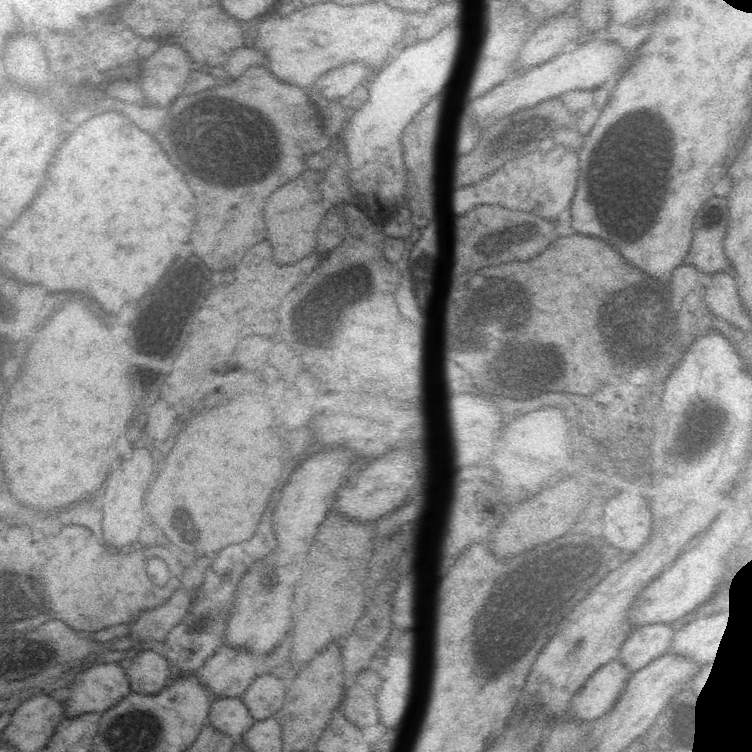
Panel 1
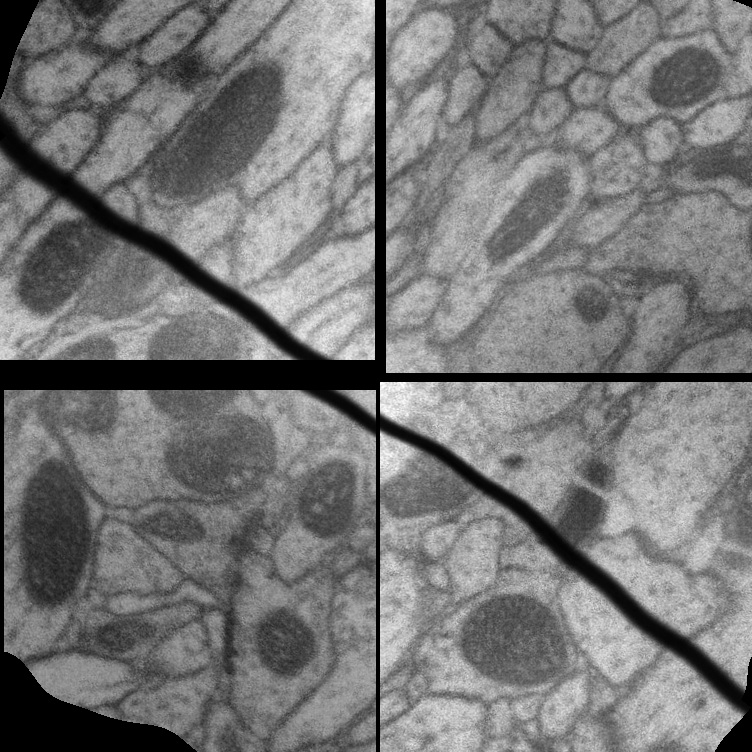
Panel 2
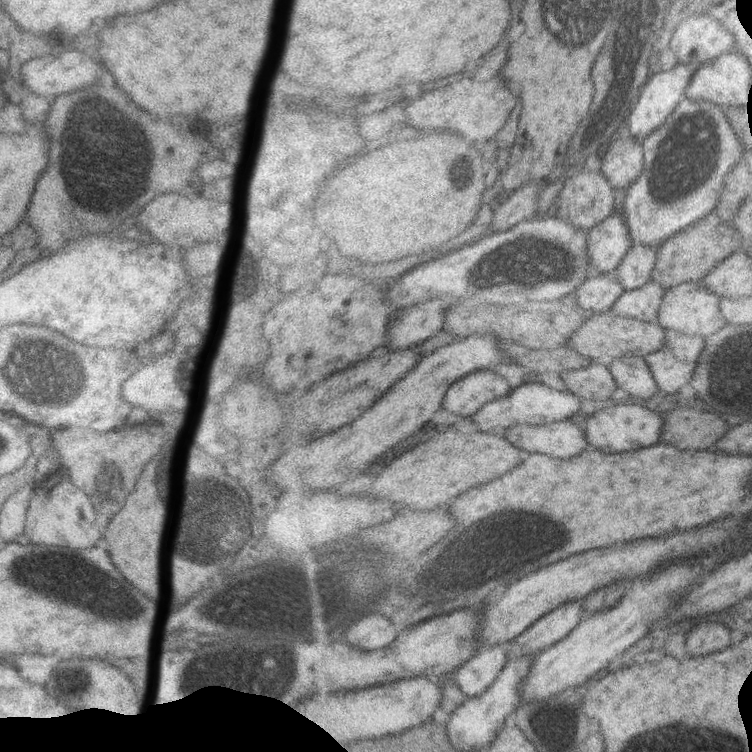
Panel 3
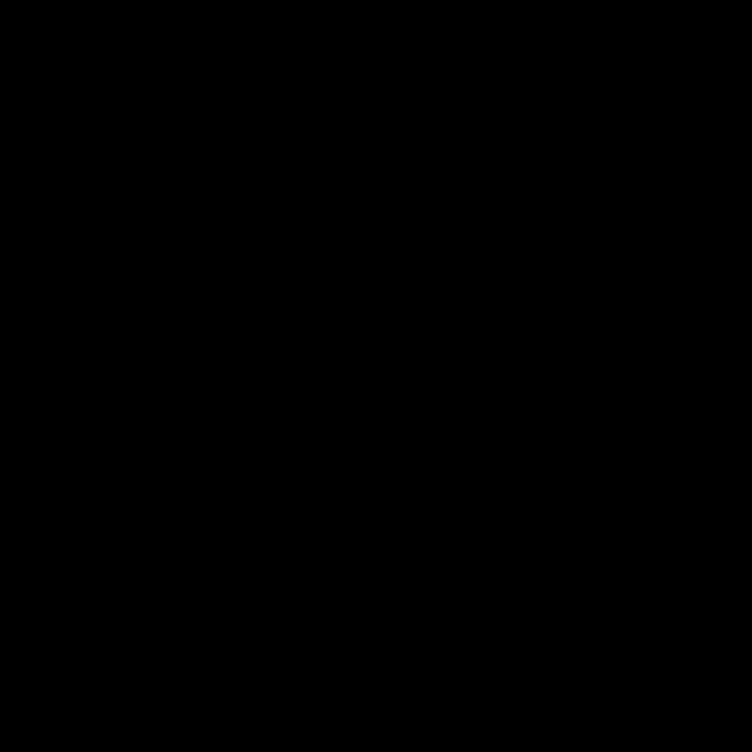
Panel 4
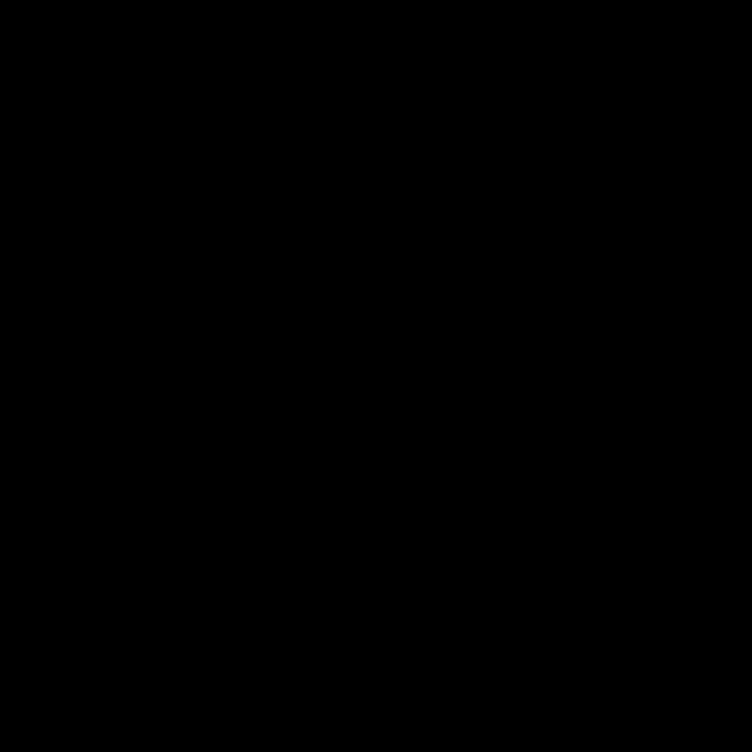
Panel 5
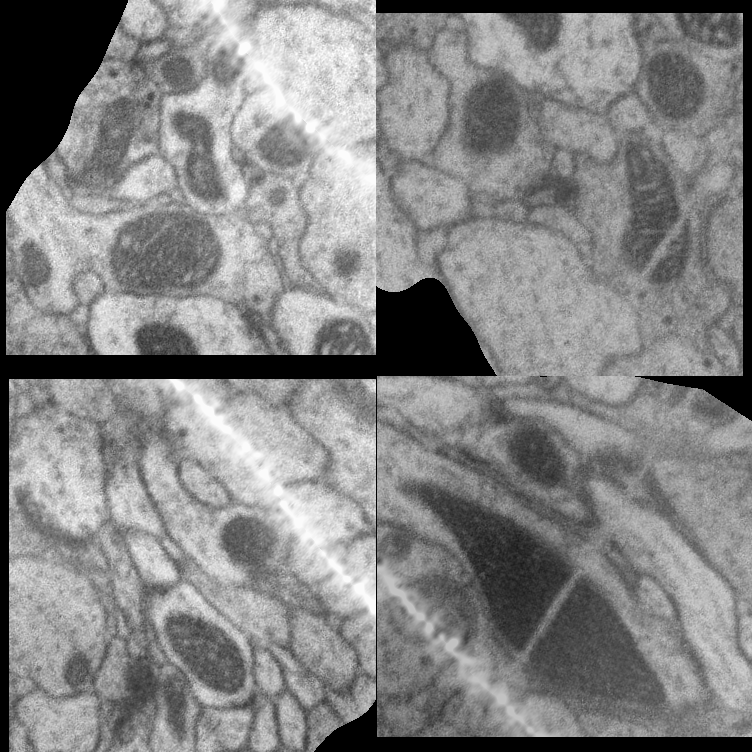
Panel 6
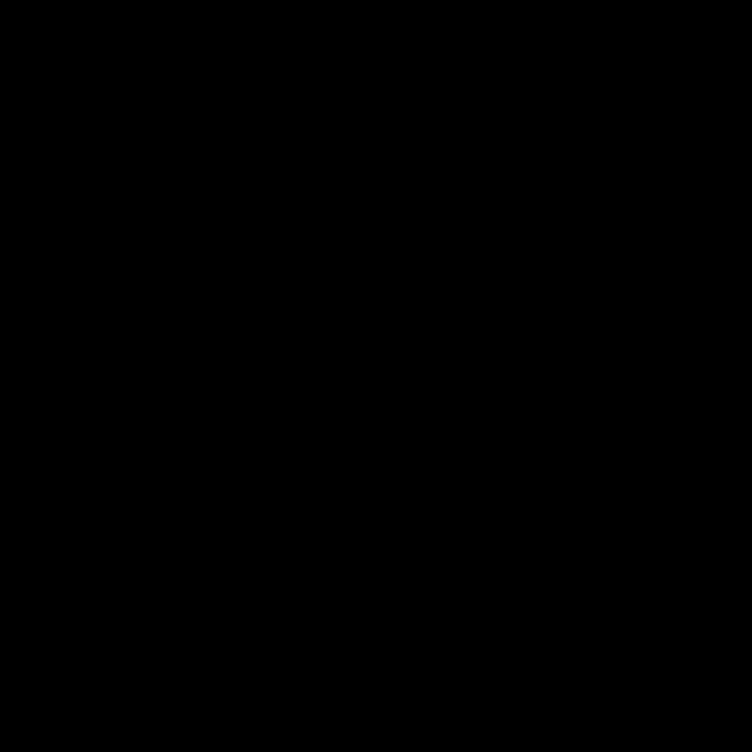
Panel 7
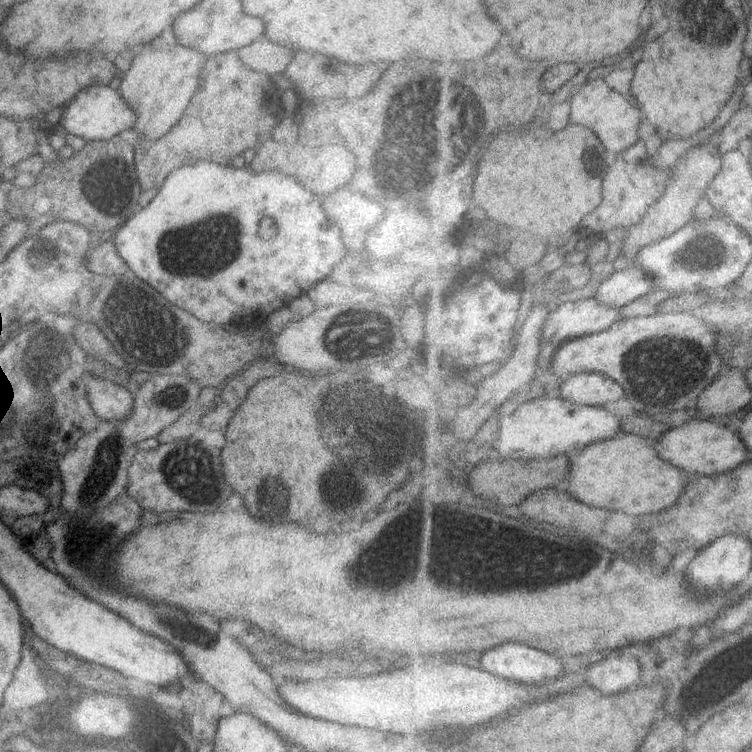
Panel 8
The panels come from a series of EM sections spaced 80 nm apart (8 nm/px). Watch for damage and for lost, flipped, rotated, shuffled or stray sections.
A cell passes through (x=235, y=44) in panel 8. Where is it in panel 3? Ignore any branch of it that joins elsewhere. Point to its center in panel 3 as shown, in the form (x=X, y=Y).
(x=51, y=76)

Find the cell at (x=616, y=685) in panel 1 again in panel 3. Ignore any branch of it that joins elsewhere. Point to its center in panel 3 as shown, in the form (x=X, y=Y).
(x=555, y=627)

